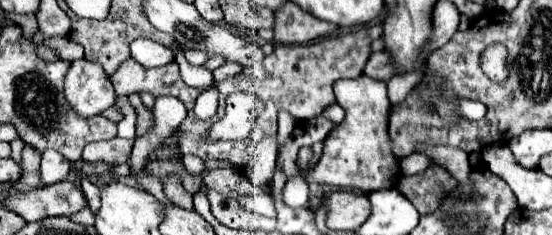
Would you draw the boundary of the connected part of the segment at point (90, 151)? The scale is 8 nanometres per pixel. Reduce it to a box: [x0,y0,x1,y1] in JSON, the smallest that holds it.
[82,138,134,162]

